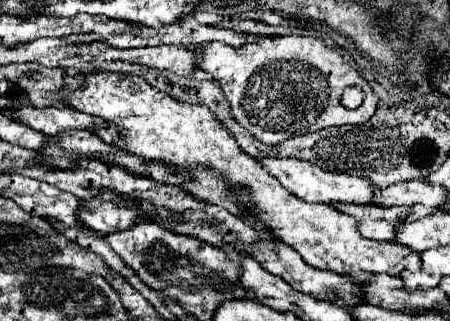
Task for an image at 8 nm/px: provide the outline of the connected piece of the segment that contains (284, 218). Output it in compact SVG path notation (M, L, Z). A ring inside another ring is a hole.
M101 73L89 75L85 83L87 85L83 89L67 95L67 103L77 111L91 113L107 121L107 127L93 131L95 135L99 135L105 143L119 145L123 151L135 153L145 159L167 161L179 165L181 169L195 169L203 165L207 169L223 173L235 197L245 197L247 201L251 201L257 217L267 223L283 243L291 245L309 265L329 269L333 273L353 275L355 281L369 281L367 275L371 273L399 275L403 269L419 269L419 253L395 243L365 239L357 231L357 223L351 215L341 213L331 205L301 201L299 197L283 189L283 185L279 185L279 181L269 175L259 165L259 161L239 149L233 135L221 129L207 107L179 103L169 95L149 87L145 79L137 75Z

